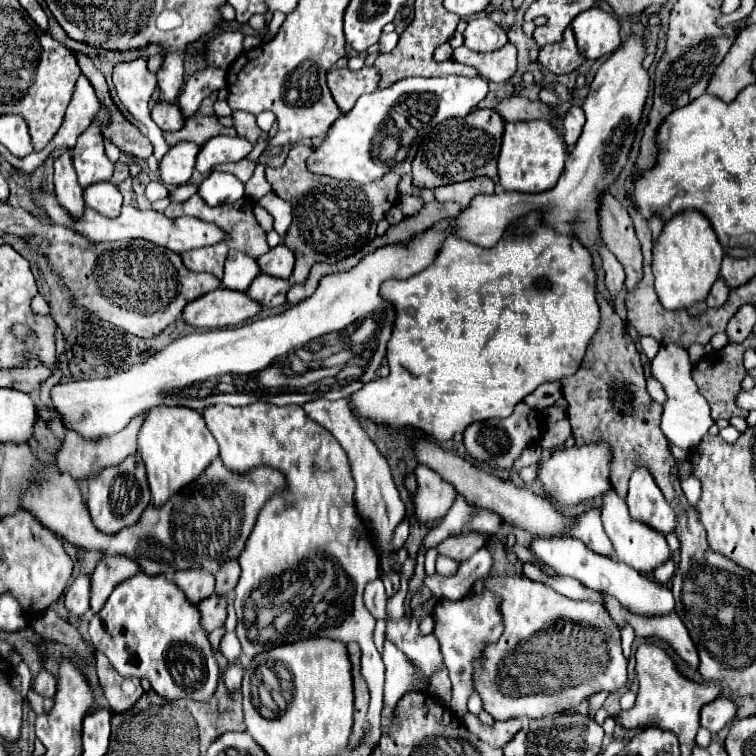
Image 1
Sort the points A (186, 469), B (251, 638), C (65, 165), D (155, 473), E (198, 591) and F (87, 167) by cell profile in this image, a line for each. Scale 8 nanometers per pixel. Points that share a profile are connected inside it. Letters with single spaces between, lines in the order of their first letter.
A D
B
C
E
F

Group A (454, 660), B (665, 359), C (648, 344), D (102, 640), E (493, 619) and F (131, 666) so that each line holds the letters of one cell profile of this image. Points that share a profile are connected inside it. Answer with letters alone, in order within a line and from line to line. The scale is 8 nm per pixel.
A E
B
C
D F

